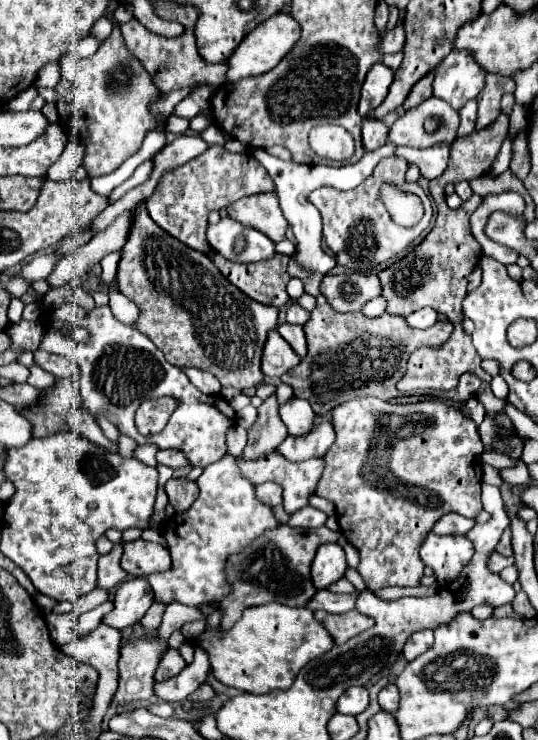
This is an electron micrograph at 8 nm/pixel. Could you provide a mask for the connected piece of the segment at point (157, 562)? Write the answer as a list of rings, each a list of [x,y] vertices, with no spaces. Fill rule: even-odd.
[[[142,538],[124,544],[124,554],[120,564],[132,576],[148,576],[154,572],[170,570],[172,566],[170,552],[166,546],[156,542],[146,542]]]

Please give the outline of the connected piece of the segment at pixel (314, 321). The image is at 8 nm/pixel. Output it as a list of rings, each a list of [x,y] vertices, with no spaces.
[[[294,258],[288,266],[288,274],[298,276],[304,282],[304,290],[316,296],[318,306],[312,310],[312,318],[304,328],[308,338],[308,354],[302,358],[302,364],[294,368],[294,372],[286,372],[286,376],[282,376],[282,382],[294,390],[294,398],[308,400],[318,416],[330,414],[332,408],[354,396],[378,396],[384,400],[394,398],[396,380],[400,380],[402,366],[408,356],[422,346],[442,346],[442,338],[450,338],[454,330],[450,322],[436,322],[428,330],[416,330],[410,328],[402,316],[388,312],[376,318],[368,318],[362,312],[340,314],[330,308],[318,292],[320,276],[302,272],[302,268],[294,264]]]

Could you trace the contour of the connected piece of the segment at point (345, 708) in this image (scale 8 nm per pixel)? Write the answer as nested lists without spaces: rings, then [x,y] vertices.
[[[354,686],[354,688],[348,688],[346,694],[338,700],[338,712],[358,716],[368,708],[368,704],[370,704],[368,690],[362,686]]]

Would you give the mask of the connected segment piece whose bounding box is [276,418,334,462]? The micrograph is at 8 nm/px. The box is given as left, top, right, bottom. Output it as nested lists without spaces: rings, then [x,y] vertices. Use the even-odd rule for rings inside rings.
[[[322,418],[322,422],[314,426],[314,432],[300,436],[300,438],[288,436],[276,448],[276,452],[290,462],[304,462],[310,458],[322,458],[324,452],[332,446],[332,442],[334,442],[332,424],[328,418]]]

